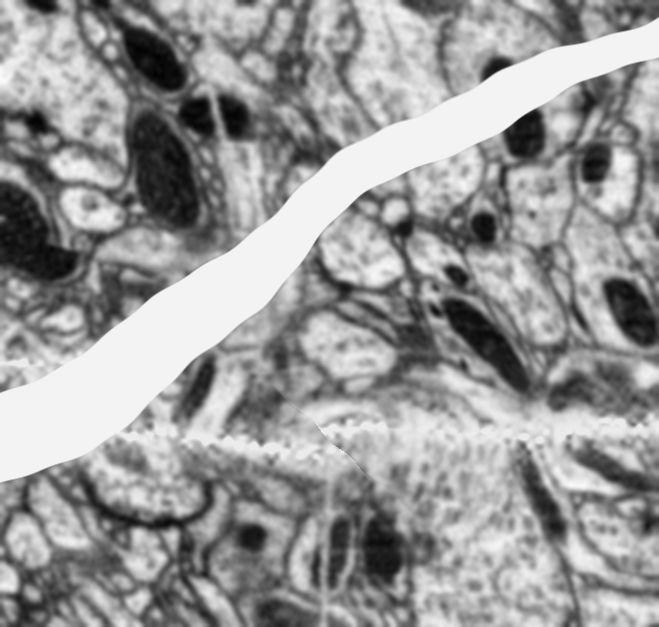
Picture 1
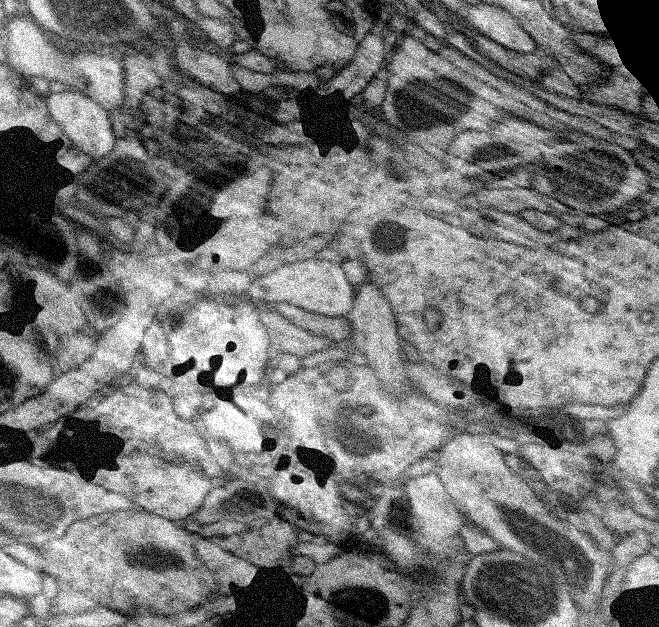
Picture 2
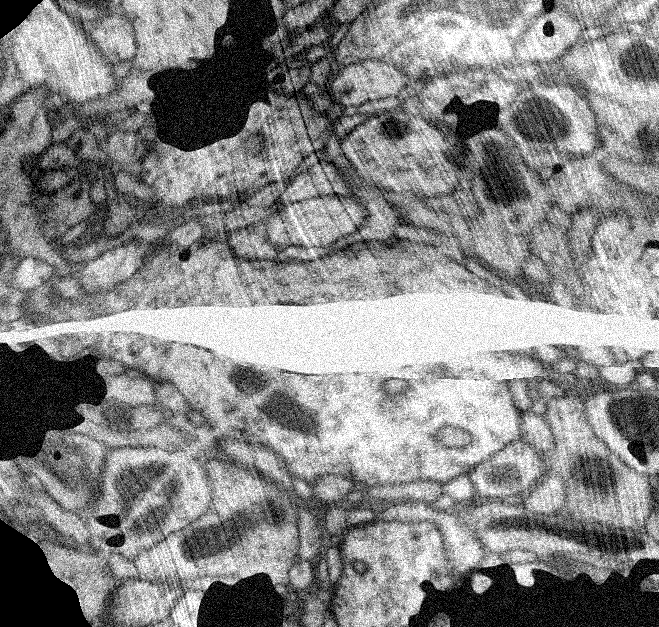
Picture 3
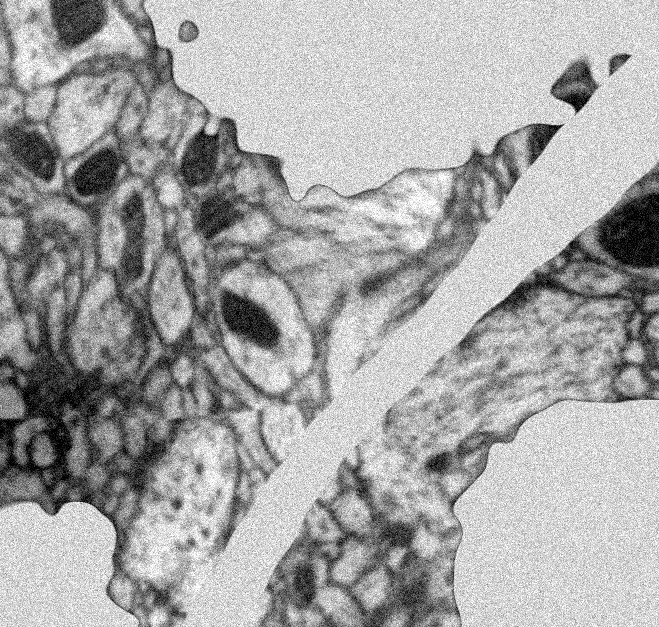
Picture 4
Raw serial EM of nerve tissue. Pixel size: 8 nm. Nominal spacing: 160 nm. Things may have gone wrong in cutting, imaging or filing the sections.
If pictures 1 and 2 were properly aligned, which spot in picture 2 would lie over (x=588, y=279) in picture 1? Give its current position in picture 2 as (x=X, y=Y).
(x=331, y=586)

